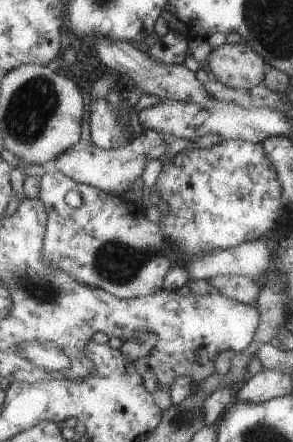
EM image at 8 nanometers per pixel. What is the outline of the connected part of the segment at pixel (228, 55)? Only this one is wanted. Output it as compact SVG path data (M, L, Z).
M248 43L216 47L207 60L211 75L227 87L252 90L265 81L267 63Z

